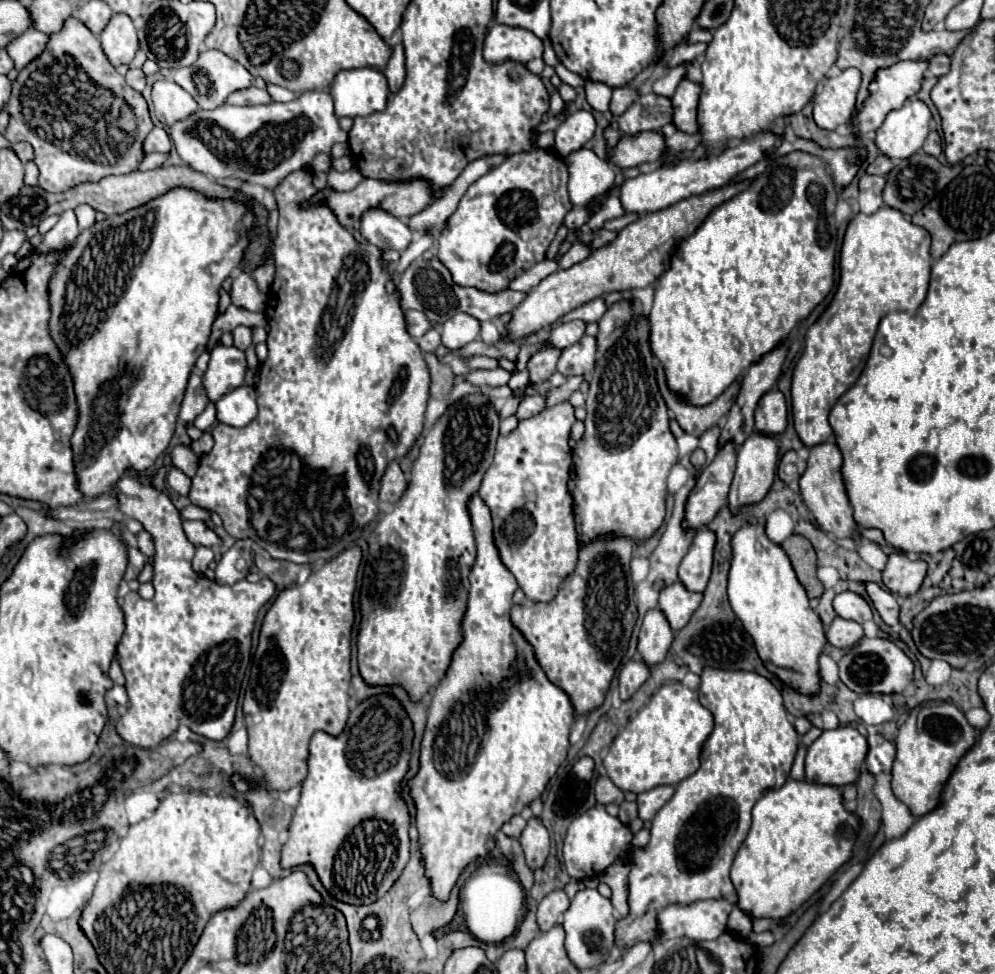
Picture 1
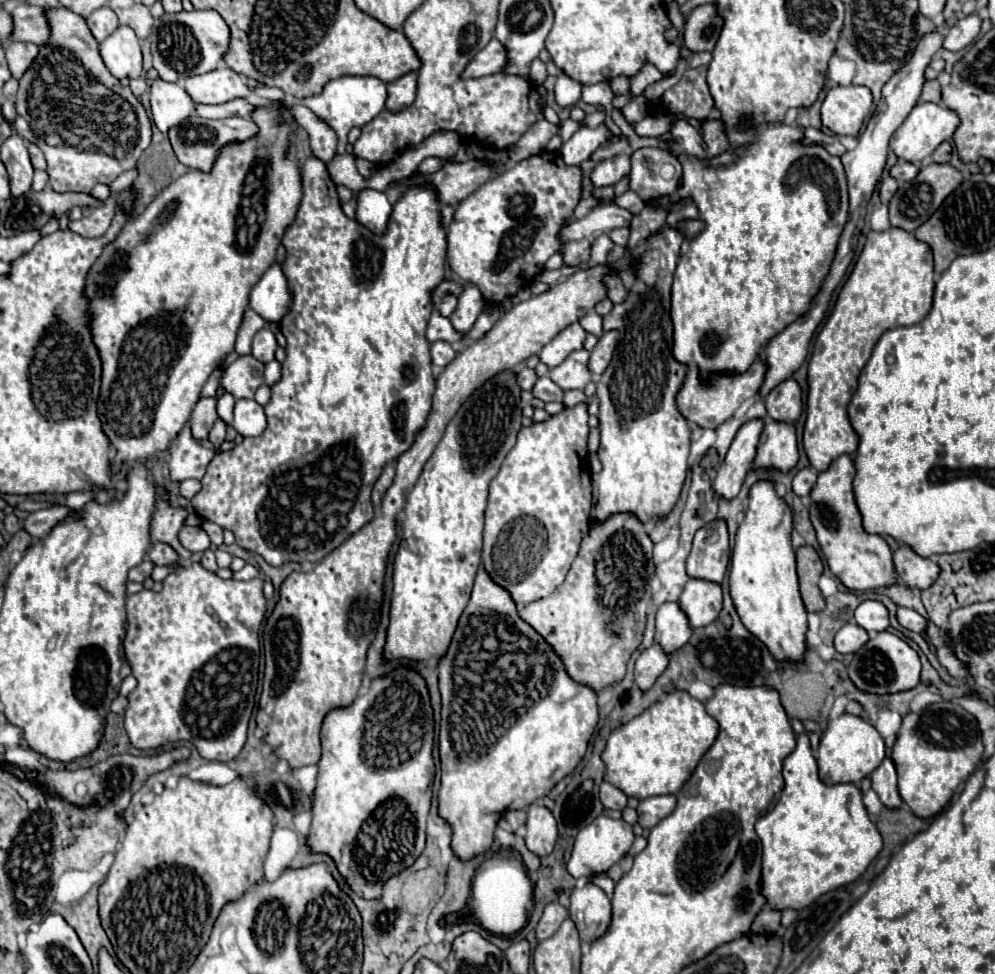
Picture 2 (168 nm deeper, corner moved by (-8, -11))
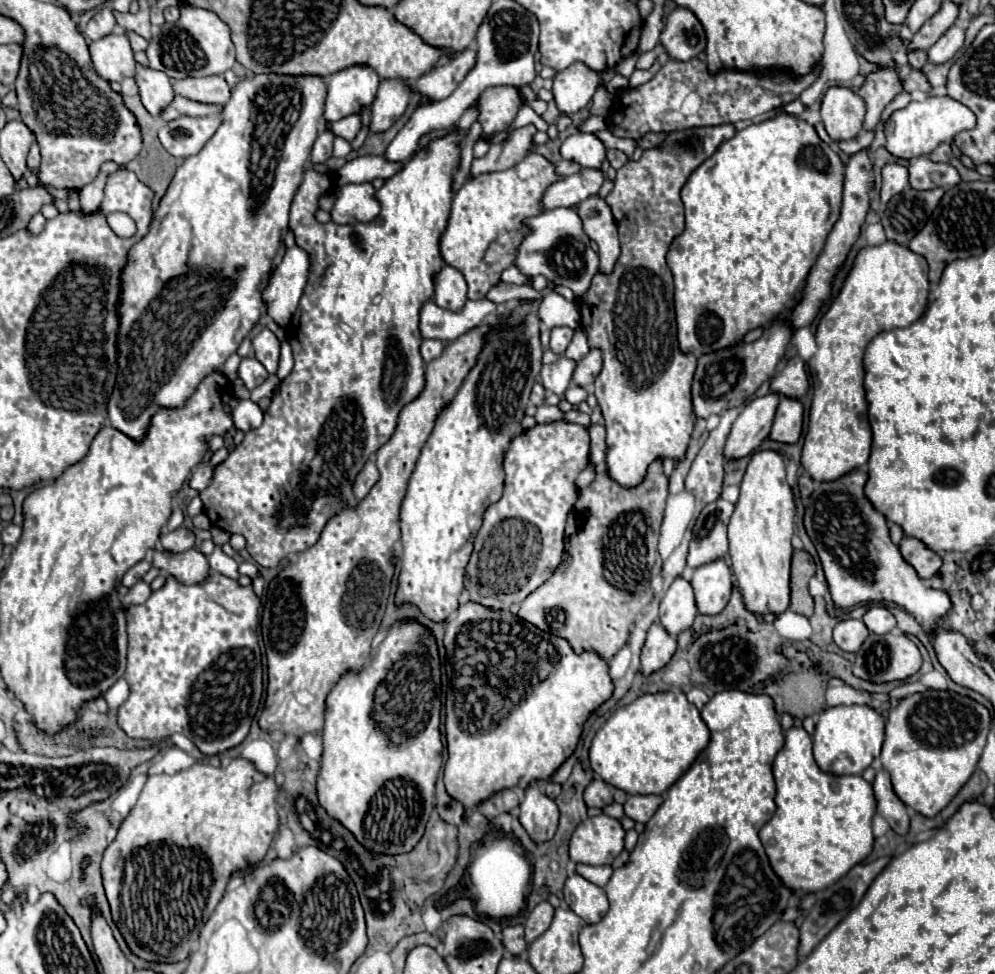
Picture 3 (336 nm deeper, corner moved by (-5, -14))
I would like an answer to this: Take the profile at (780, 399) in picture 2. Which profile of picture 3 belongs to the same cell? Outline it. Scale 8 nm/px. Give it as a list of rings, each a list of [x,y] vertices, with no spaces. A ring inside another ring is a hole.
[[[794,356],[786,362],[784,370],[772,380],[772,392],[790,398],[802,398],[806,390],[808,390],[808,374],[804,360],[800,356]]]

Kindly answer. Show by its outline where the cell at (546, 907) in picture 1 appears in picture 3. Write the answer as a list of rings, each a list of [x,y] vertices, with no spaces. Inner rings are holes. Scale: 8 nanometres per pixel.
[[[548,900],[540,902],[540,904],[530,912],[530,916],[528,916],[526,924],[524,924],[524,926],[526,926],[526,932],[524,932],[526,942],[530,944],[530,942],[534,942],[540,934],[544,934],[546,928],[550,926],[552,918],[554,918],[554,908],[550,906],[550,902],[548,902]]]

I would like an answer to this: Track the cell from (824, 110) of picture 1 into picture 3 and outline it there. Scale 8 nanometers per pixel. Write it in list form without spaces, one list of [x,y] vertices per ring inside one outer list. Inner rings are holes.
[[[834,86],[822,98],[822,122],[834,142],[850,140],[862,130],[866,106],[864,100],[850,88]]]

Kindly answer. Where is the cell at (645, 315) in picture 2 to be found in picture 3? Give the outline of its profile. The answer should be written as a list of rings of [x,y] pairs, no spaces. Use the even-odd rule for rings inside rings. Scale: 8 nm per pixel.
[[[732,124],[670,132],[664,138],[662,148],[644,150],[638,162],[628,160],[618,170],[614,188],[606,196],[606,202],[610,204],[620,230],[622,254],[610,274],[594,274],[590,288],[578,302],[578,312],[590,348],[602,350],[604,356],[604,366],[596,378],[594,394],[606,420],[608,474],[624,488],[638,486],[646,476],[648,464],[656,458],[682,460],[690,442],[690,434],[694,428],[690,386],[696,370],[696,356],[692,352],[682,354],[678,346],[672,300],[674,284],[672,274],[666,266],[666,252],[670,248],[670,242],[684,230],[684,206],[680,200],[682,186],[686,184],[688,176],[706,158],[710,158],[722,142],[734,136],[734,132],[736,128]]]

